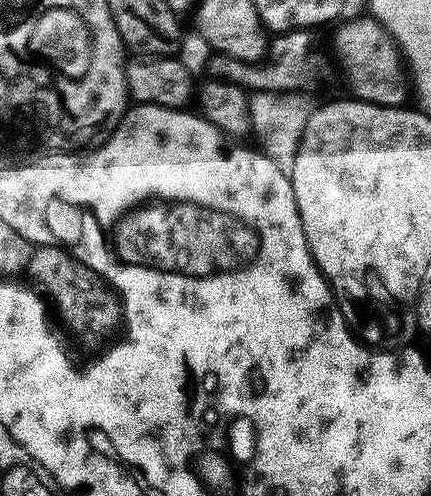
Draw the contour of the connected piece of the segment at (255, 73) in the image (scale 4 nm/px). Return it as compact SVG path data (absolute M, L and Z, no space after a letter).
M297 30L287 33L286 38L271 41L266 61L261 64L213 53L212 48L197 32L185 33L181 44L180 59L189 73L199 76L205 68L209 77L223 78L250 92L316 92L320 83L328 76L328 60L316 49L312 41L313 33L308 30Z

